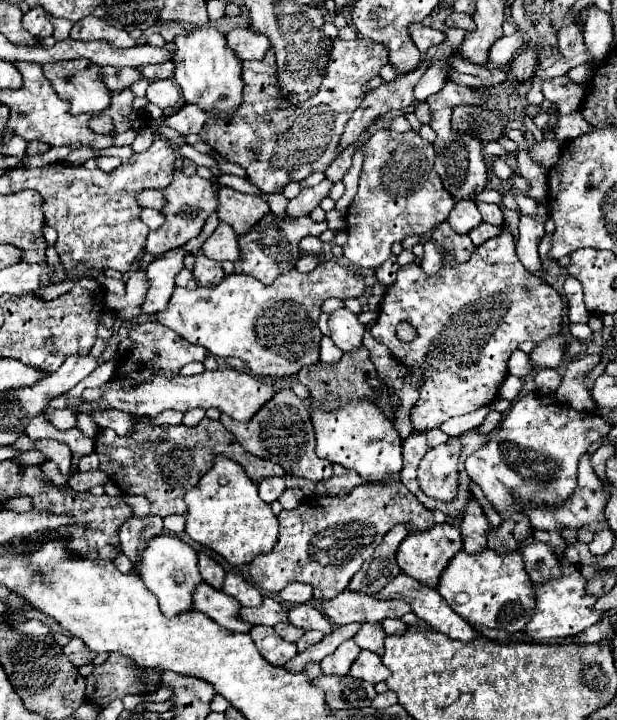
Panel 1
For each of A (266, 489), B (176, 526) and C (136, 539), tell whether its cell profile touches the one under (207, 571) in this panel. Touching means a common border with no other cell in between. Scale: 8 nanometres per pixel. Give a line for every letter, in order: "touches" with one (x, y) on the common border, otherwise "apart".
A: apart
B: apart
C: apart

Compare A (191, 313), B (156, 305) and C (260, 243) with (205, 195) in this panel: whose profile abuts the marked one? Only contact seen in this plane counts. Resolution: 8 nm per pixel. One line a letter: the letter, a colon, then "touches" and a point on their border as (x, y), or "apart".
A: apart
B: touches (168, 250)
C: apart

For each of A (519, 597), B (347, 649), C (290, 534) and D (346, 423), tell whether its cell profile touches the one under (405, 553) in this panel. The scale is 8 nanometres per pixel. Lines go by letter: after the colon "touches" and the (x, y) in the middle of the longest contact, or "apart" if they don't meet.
A: touches (447, 566)
B: apart
C: touches (422, 530)
D: apart

